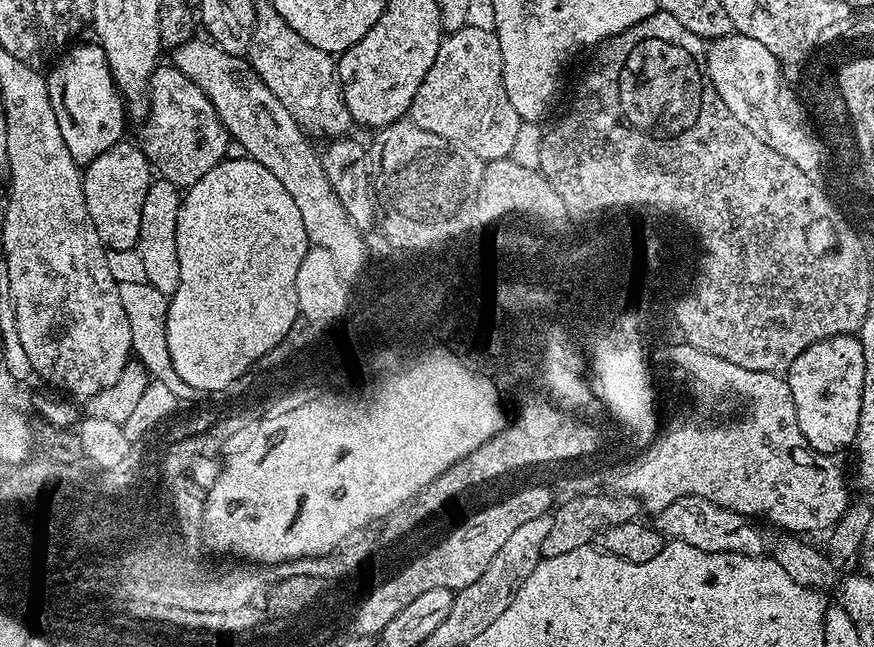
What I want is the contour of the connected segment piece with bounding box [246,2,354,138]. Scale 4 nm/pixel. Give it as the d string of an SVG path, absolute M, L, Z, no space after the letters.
M270 2L256 6L256 25L246 58L253 72L266 87L290 110L305 133L316 136L344 138L354 128L350 110L344 101L344 90L340 86L340 75L336 73L337 61L329 53L310 46Z

